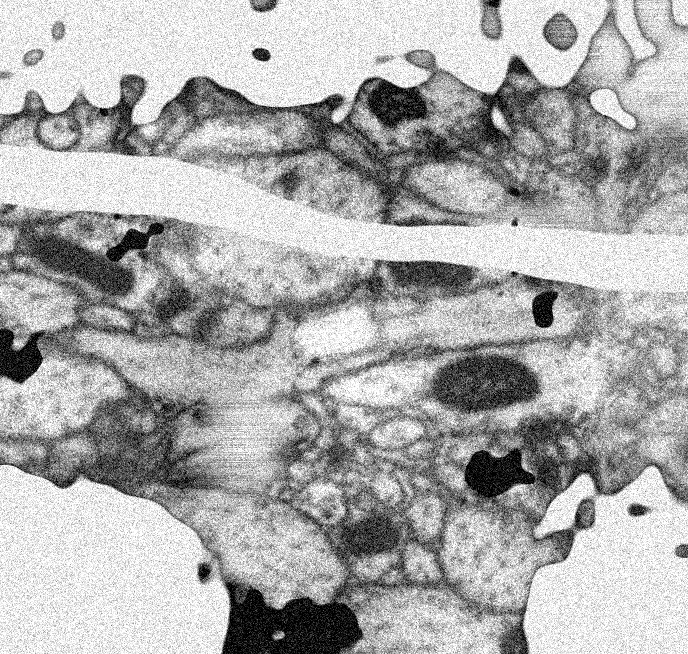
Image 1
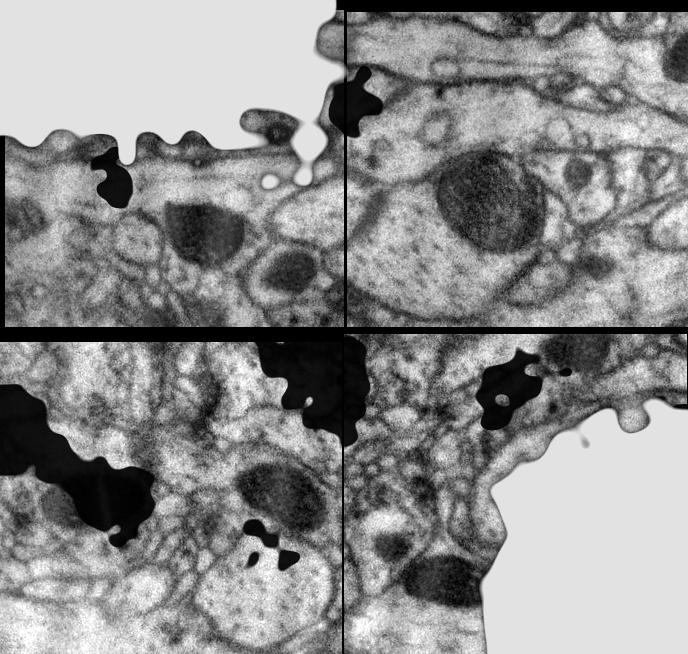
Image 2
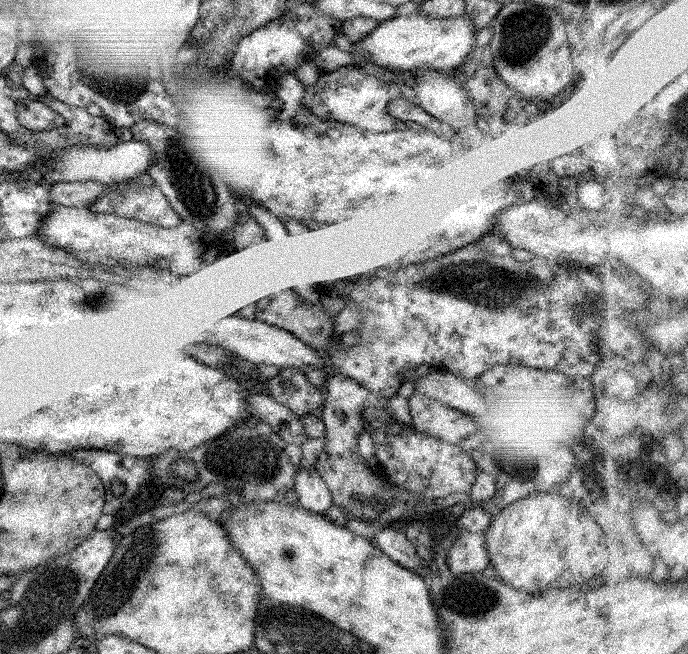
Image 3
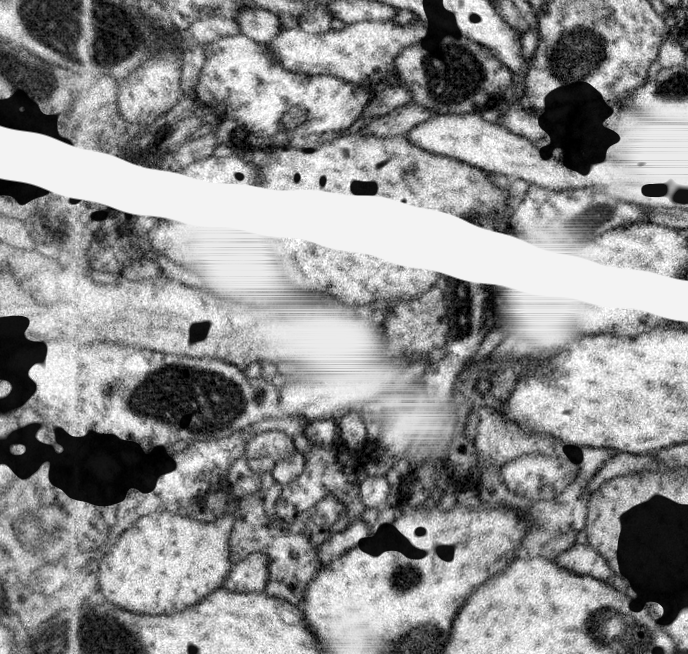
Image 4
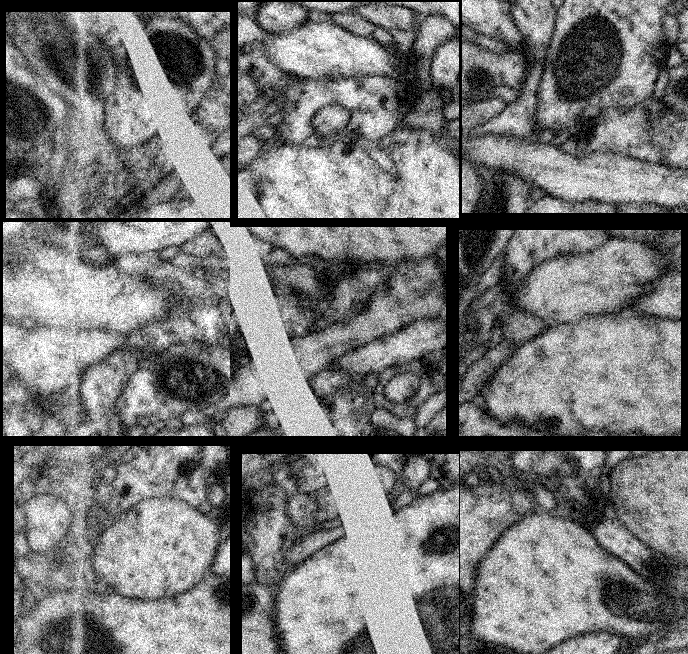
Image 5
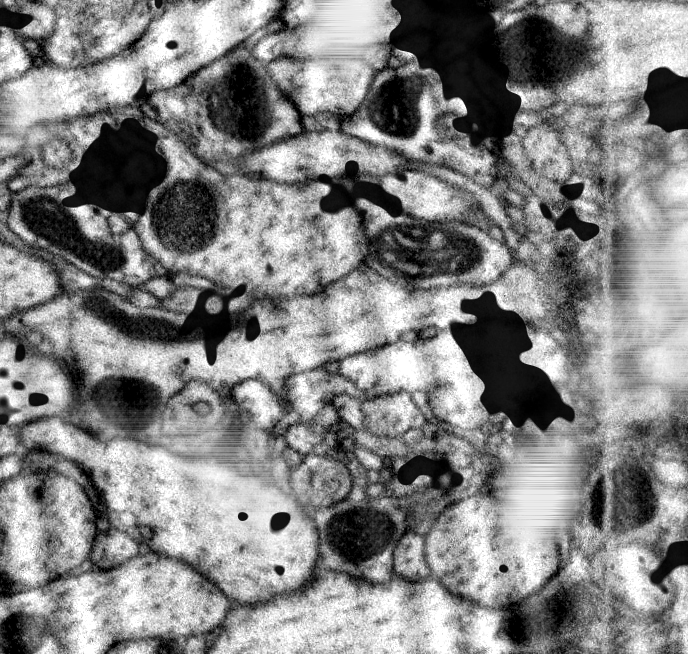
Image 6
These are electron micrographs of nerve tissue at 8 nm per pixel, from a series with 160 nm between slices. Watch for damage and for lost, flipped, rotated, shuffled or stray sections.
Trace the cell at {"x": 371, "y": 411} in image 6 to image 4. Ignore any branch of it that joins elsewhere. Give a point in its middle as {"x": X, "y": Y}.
{"x": 276, "y": 445}

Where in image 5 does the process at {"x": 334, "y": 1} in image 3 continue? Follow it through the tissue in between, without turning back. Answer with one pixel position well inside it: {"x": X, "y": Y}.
{"x": 388, "y": 17}

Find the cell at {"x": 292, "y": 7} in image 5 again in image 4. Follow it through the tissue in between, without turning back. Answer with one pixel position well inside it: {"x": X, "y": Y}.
{"x": 258, "y": 25}

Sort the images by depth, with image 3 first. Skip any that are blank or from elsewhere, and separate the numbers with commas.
3, 5, 4, 1, 6, 2

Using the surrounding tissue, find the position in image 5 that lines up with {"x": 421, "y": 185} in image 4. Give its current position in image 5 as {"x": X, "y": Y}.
{"x": 440, "y": 207}

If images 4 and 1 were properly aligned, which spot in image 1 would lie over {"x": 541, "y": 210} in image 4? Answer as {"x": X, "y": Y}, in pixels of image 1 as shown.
{"x": 147, "y": 257}

